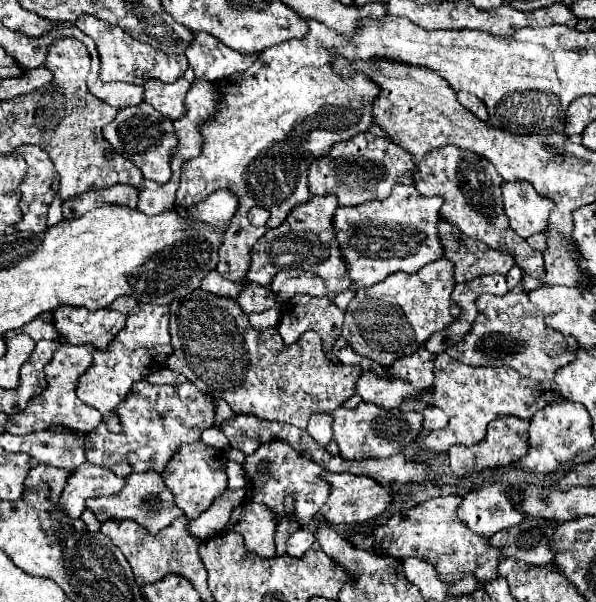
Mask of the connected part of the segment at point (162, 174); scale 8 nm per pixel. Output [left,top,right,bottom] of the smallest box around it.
[103,103,178,183]

